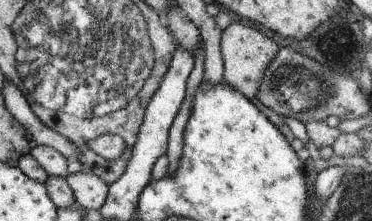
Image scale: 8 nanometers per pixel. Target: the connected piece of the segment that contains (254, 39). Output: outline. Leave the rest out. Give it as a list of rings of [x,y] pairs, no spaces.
[[[232,22],[220,33],[220,56],[222,59],[222,79],[234,90],[251,99],[258,90],[260,79],[264,74],[267,64],[278,52],[277,44],[271,38],[267,38],[263,32],[245,26],[241,22]]]

